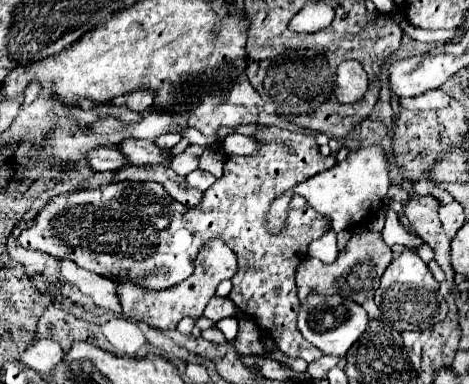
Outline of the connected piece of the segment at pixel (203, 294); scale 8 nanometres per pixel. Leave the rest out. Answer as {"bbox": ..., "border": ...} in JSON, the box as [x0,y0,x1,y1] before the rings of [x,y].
{"bbox":[115,239,237,331],"border":[[[211,239],[199,249],[197,259],[195,259],[195,271],[183,283],[153,291],[143,285],[135,285],[131,281],[115,281],[115,289],[117,289],[117,297],[121,301],[123,315],[127,315],[129,319],[135,319],[135,321],[143,321],[157,329],[173,331],[183,317],[193,317],[193,319],[201,317],[207,301],[215,295],[217,285],[223,279],[231,279],[235,271],[237,271],[235,253],[221,239]]]}

